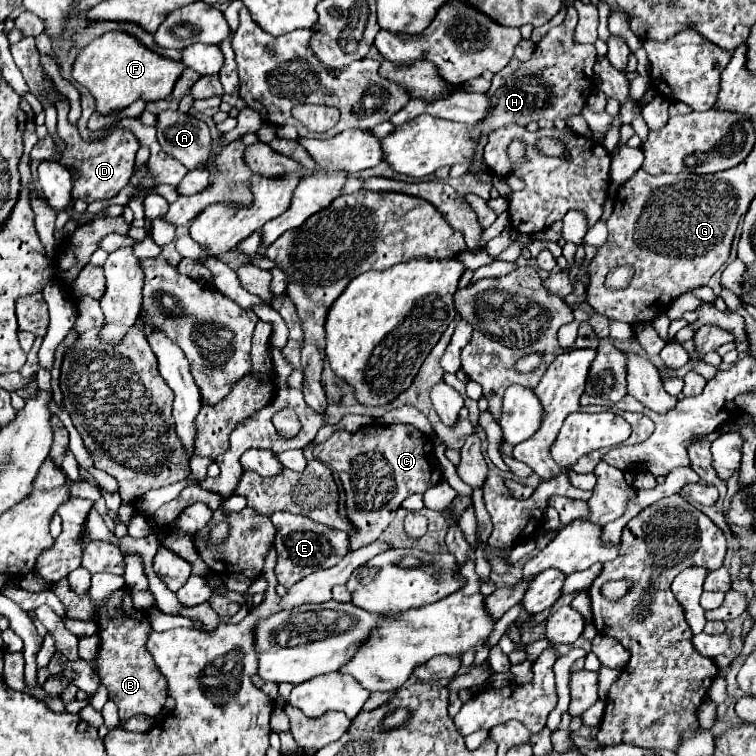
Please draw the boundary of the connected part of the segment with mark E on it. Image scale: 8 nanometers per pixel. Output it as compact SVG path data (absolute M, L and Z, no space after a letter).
M283 511L281 513L273 513L271 521L273 521L275 529L277 529L275 577L277 577L279 585L283 585L287 589L293 587L301 577L307 577L309 573L317 571L317 569L325 569L325 567L337 565L349 553L347 531L333 529L333 527L327 527L327 525L311 521L309 517L283 513Z

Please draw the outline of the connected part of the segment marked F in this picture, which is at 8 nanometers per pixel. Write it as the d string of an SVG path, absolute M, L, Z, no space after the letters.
M123 29L107 31L93 39L75 59L73 79L87 87L97 101L99 113L109 113L115 109L129 107L137 99L159 101L167 99L175 87L177 77L185 71L181 61L167 59L151 49L147 49L137 37Z

